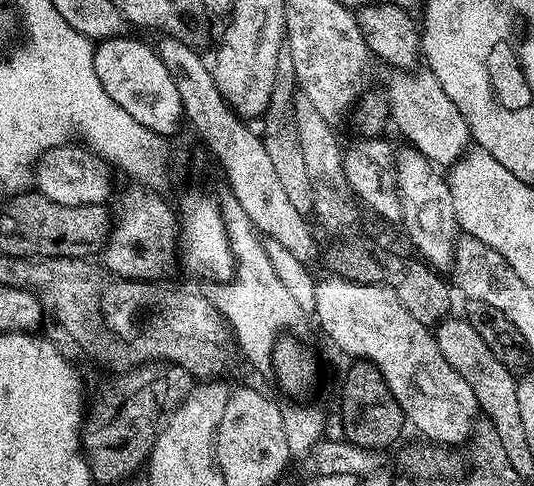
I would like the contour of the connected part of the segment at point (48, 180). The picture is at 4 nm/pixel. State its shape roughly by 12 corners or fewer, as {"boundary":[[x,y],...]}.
{"boundary":[[73,142],[37,159],[32,183],[59,206],[105,204],[114,169]]}

